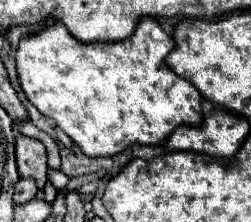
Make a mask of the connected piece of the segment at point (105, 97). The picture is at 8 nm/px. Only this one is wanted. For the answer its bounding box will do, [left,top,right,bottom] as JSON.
[16,18,202,156]

